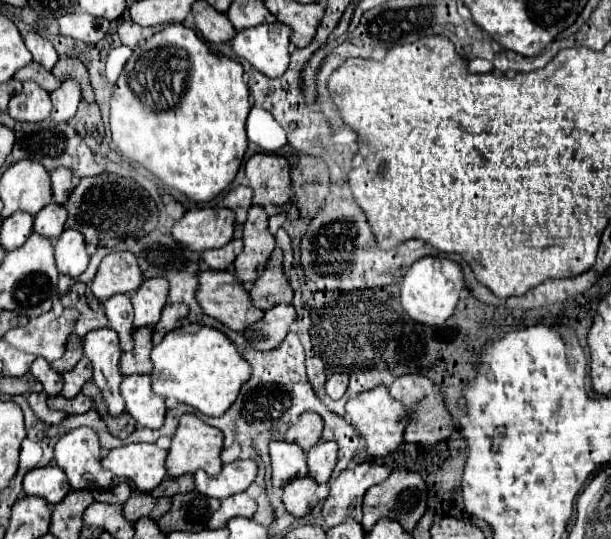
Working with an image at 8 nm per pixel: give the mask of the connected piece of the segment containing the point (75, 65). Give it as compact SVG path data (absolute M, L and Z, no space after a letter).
M60 59L54 69L52 69L52 75L58 79L58 81L66 81L66 79L78 79L80 87L82 87L82 99L86 103L94 103L94 93L92 93L92 87L90 87L90 81L88 81L88 71L86 67L82 65L82 61L78 59Z

